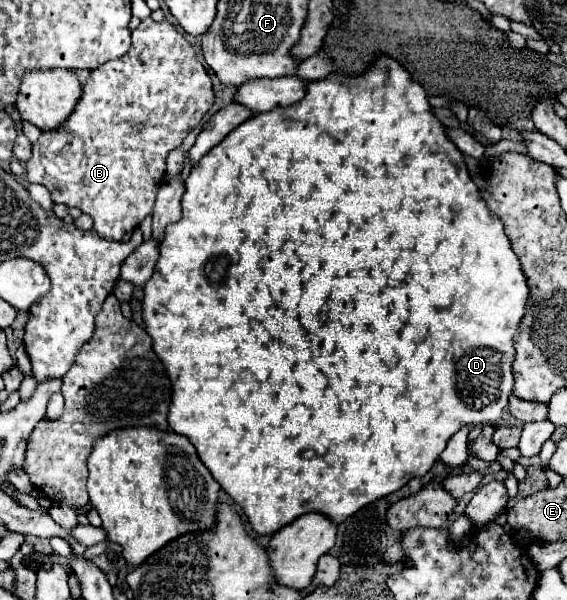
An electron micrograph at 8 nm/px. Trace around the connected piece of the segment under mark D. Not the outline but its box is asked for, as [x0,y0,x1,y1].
[143,55,529,535]

